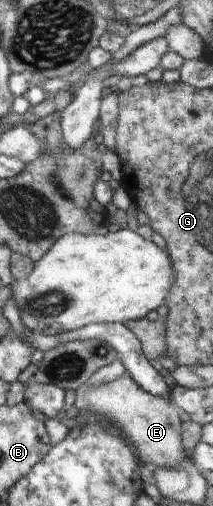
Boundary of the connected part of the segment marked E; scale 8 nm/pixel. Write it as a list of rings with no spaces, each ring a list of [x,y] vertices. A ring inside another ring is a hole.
[[[128,374],[105,385],[83,386],[76,391],[76,407],[94,413],[105,423],[118,425],[137,445],[142,463],[151,468],[180,468],[187,457],[176,404],[142,389]]]

